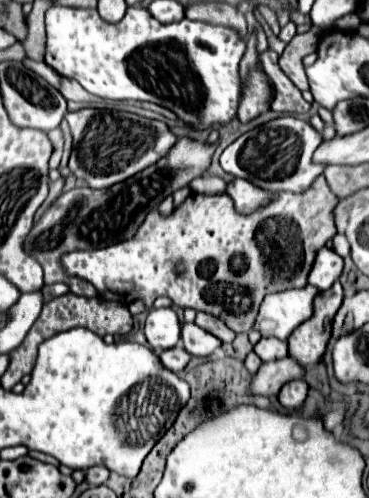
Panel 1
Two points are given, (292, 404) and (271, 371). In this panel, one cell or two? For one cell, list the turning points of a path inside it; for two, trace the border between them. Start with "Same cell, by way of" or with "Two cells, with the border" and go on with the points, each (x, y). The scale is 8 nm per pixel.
Two cells, with the border (277, 397), (279, 391), (281, 390), (281, 387), (284, 384), (287, 384), (292, 380), (303, 379)

